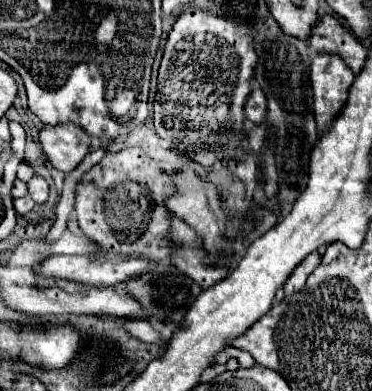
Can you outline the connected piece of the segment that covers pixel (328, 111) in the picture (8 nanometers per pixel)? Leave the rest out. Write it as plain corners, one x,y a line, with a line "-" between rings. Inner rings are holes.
321,53
313,57
311,63
311,85
313,85
313,111
319,131
325,131
325,123
341,111
341,103
349,93
349,87
355,79
353,69
339,55

